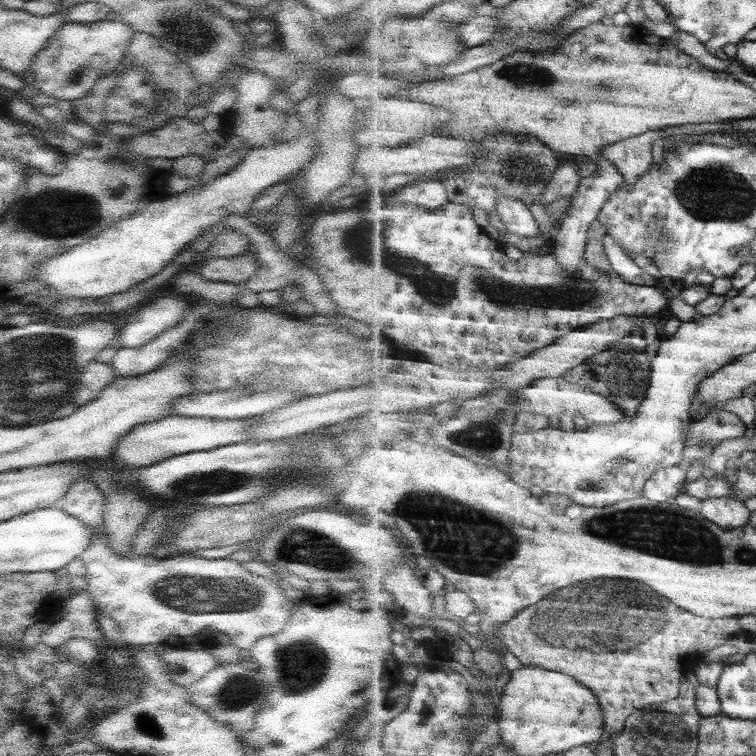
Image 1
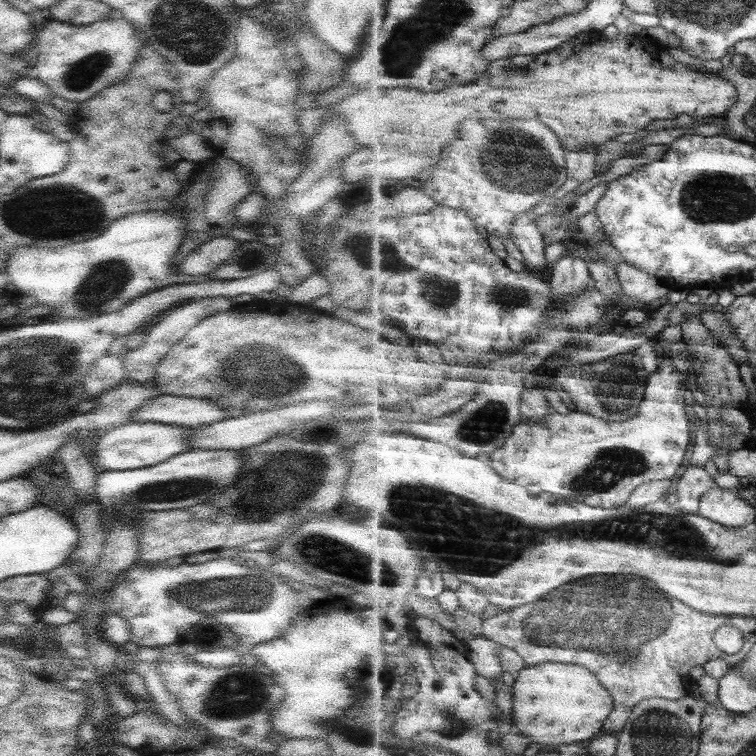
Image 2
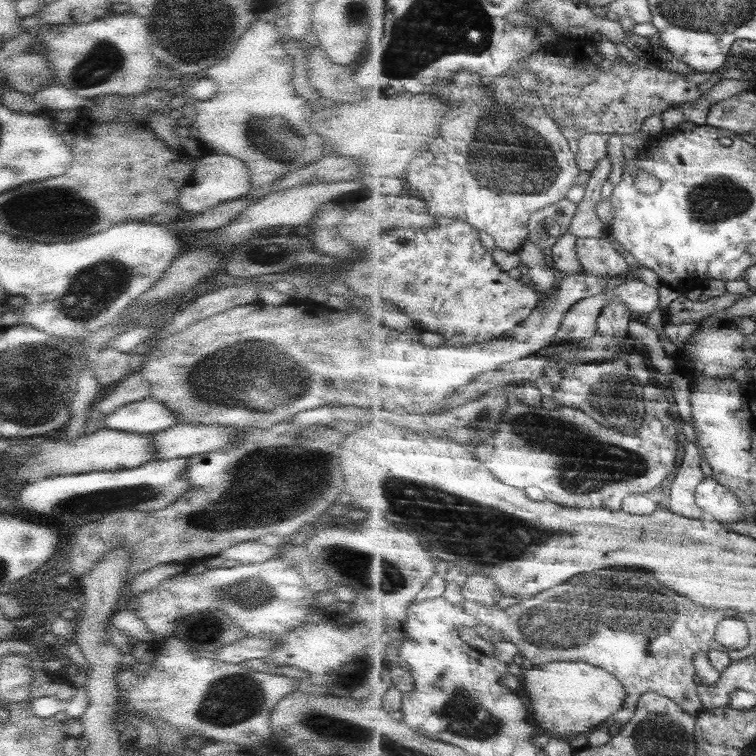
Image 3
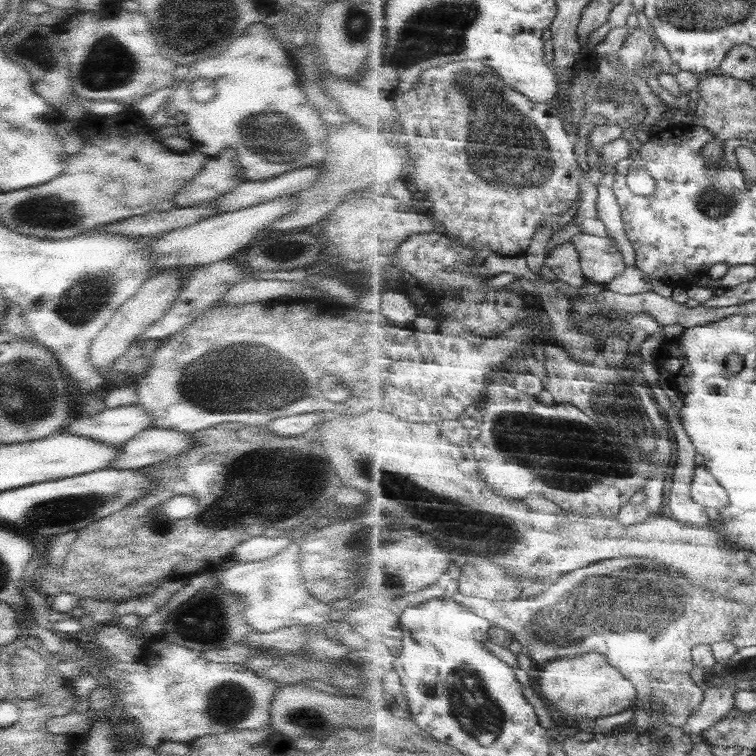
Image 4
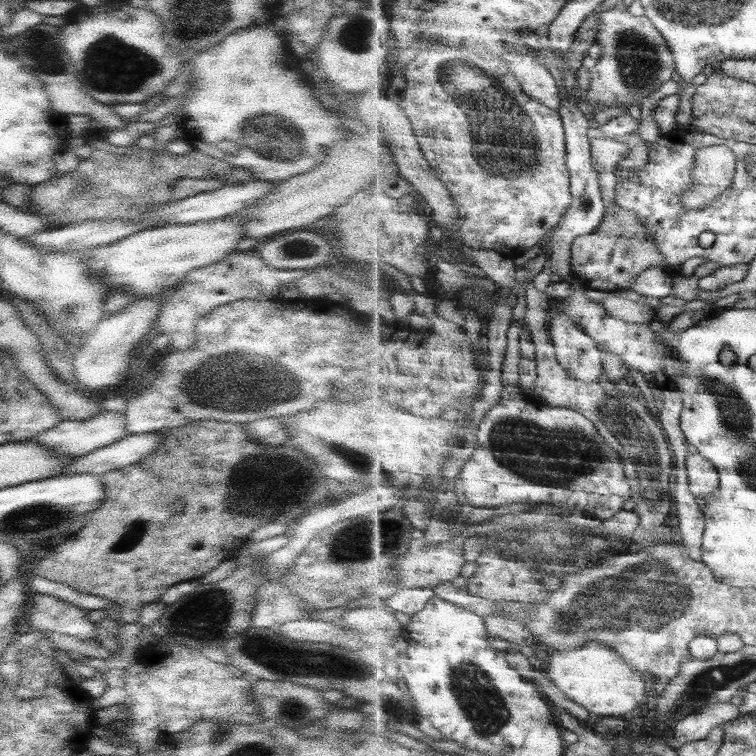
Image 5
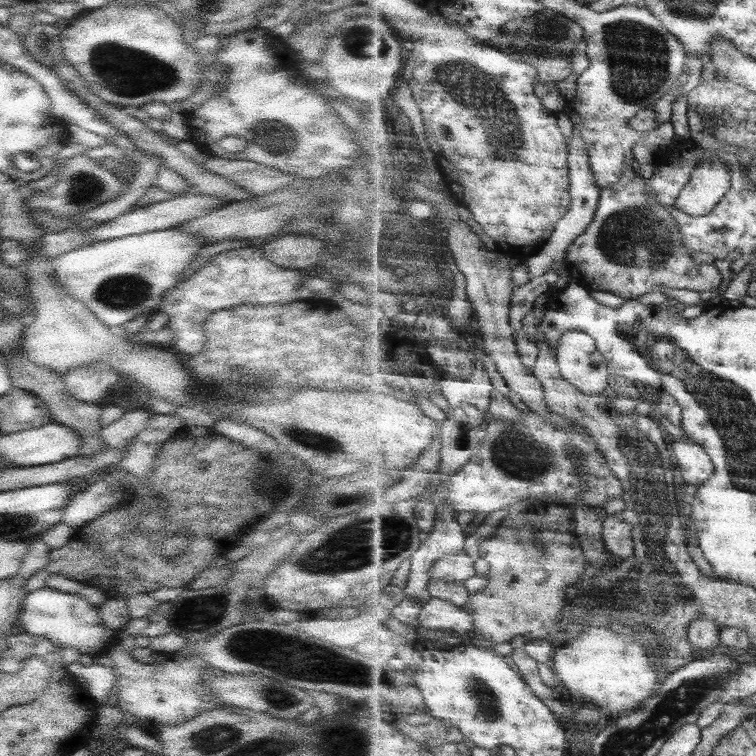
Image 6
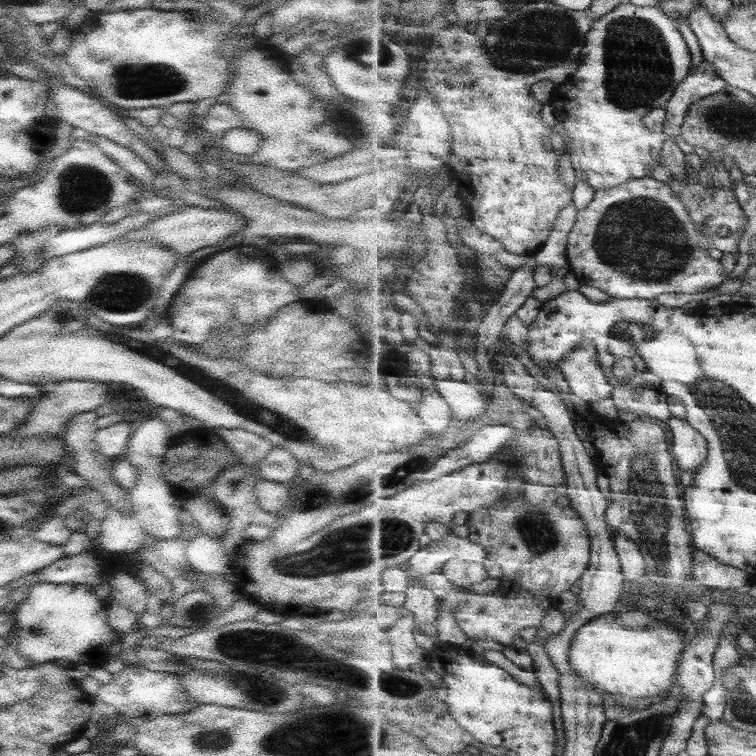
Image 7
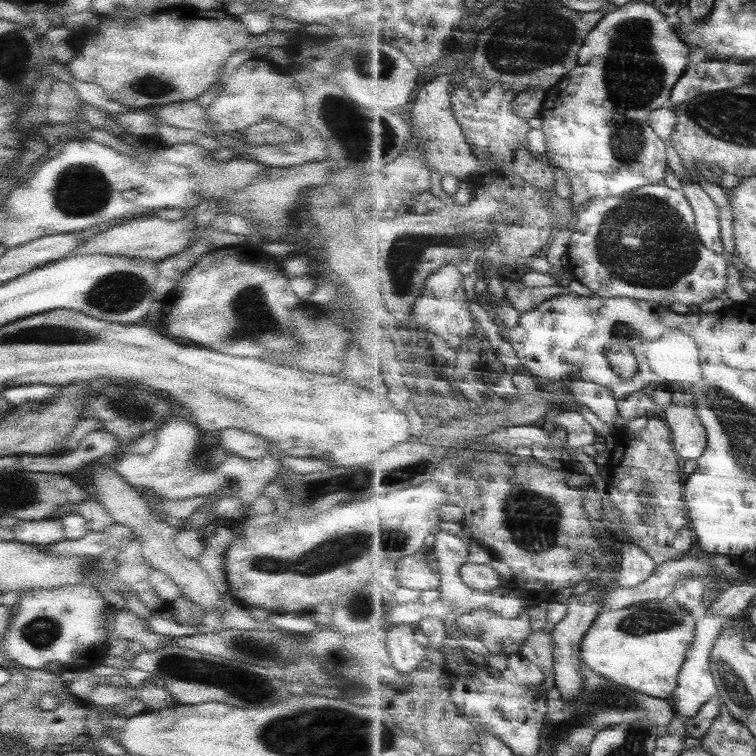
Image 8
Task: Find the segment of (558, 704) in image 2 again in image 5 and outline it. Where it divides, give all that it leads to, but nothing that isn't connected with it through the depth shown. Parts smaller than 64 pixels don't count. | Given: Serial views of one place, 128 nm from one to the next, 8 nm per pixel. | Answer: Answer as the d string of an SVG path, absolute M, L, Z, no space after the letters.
M591 640L581 648L554 651L548 655L547 677L573 703L599 717L618 717L635 710L645 699L643 675L631 666L612 646Z

